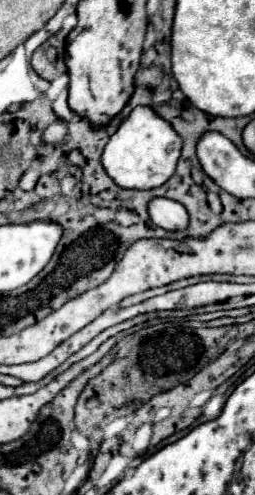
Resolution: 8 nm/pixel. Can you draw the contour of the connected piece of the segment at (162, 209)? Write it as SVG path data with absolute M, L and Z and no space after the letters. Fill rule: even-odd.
M157 197L149 203L149 217L165 231L183 231L189 225L187 209L181 203L165 197Z

